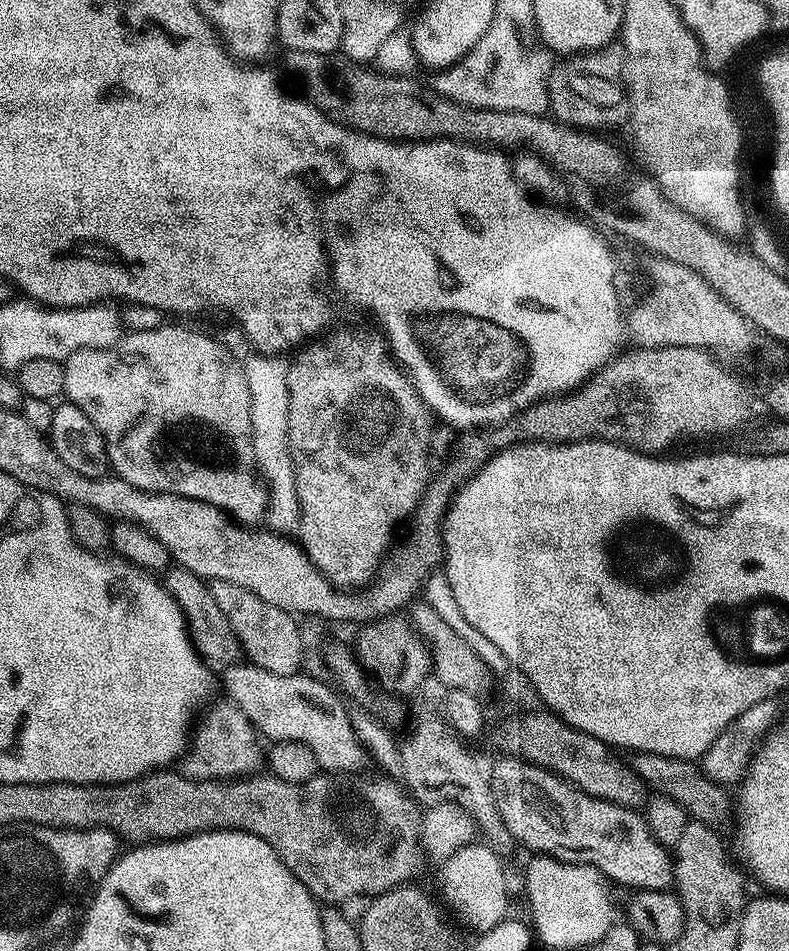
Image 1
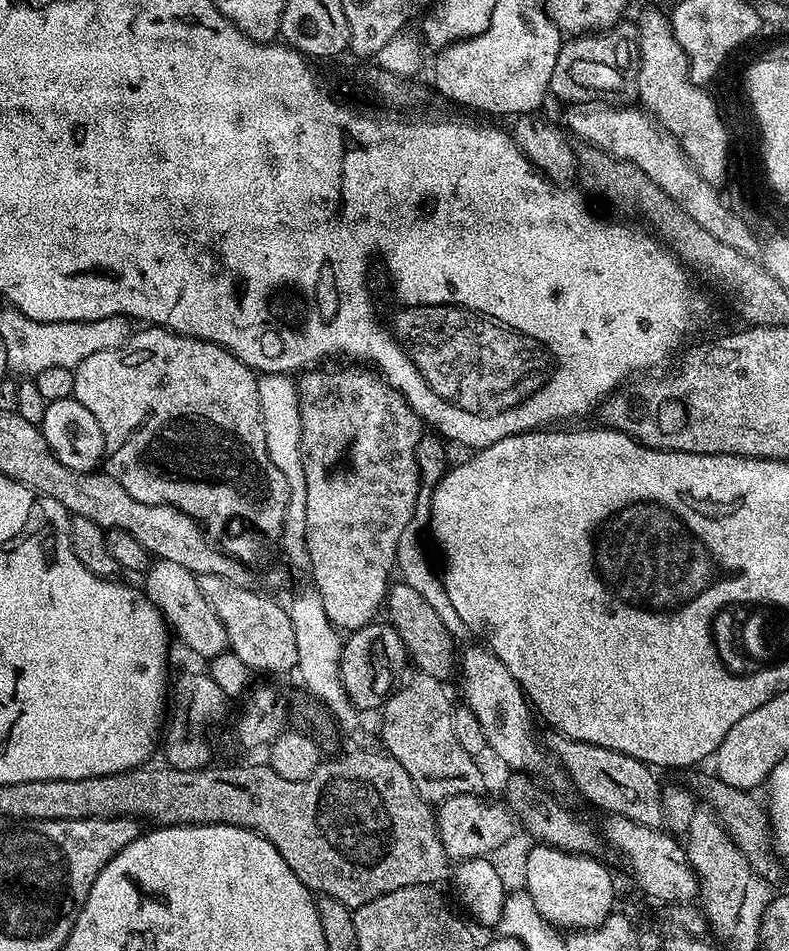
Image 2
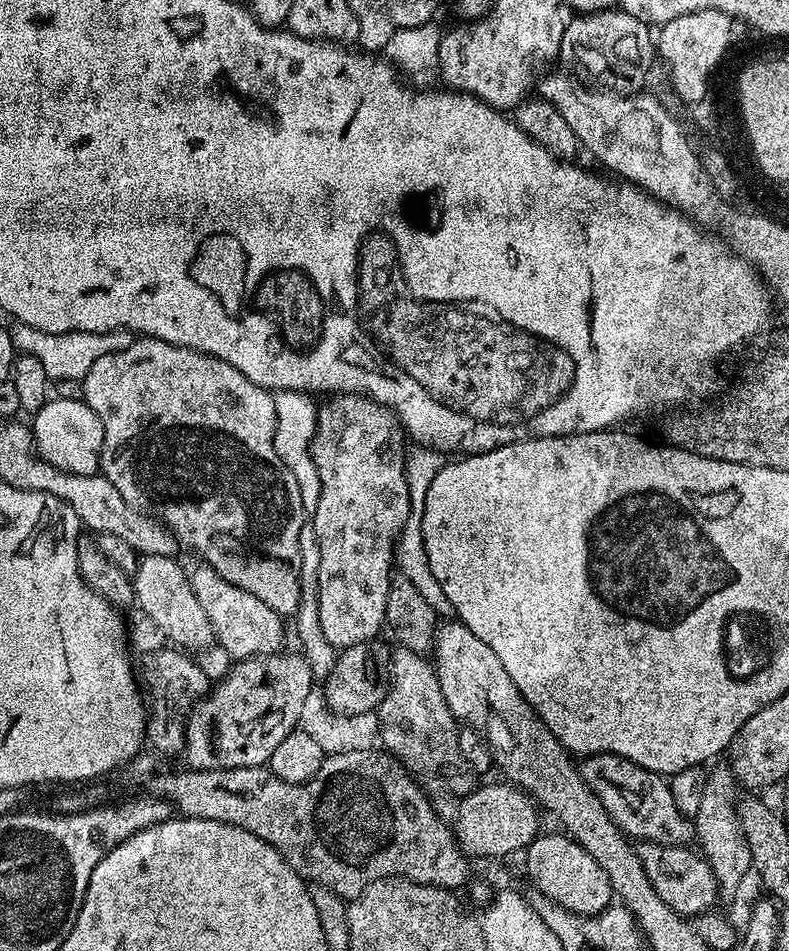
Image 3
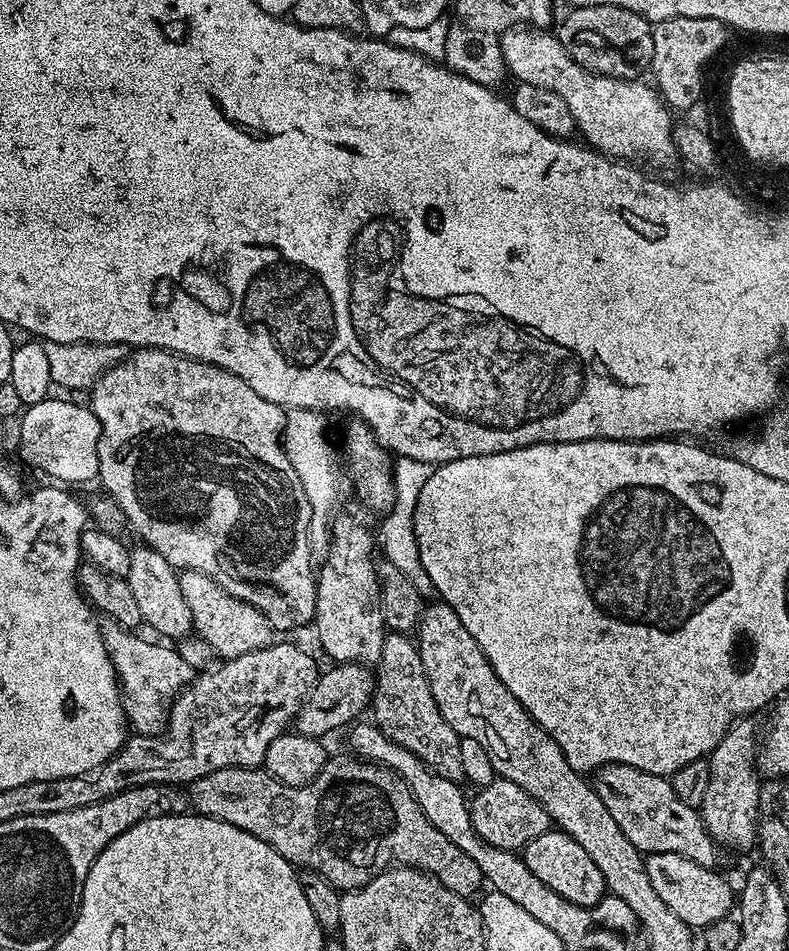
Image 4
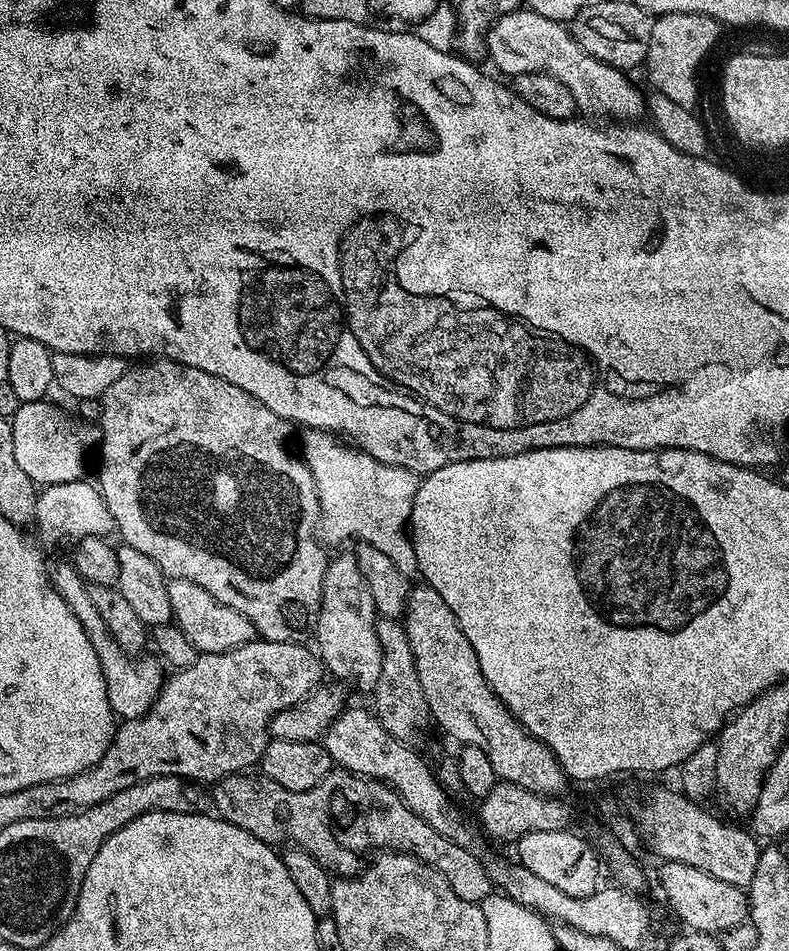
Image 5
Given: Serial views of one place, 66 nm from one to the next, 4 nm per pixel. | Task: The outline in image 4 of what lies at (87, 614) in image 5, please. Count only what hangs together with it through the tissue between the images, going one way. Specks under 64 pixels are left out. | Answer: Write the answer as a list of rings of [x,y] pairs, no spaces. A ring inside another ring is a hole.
[[[103,615],[97,619],[100,630],[100,637],[103,640],[103,646],[106,648],[106,654],[116,671],[116,679],[120,681],[120,701],[124,704],[124,716],[130,725],[133,733],[142,736],[158,736],[163,732],[168,724],[168,712],[172,709],[172,701],[192,683],[194,671],[189,663],[180,656],[175,647],[167,648],[167,643],[157,642],[155,639],[143,640],[136,636],[135,631],[123,628],[118,622],[114,622],[108,616]]]

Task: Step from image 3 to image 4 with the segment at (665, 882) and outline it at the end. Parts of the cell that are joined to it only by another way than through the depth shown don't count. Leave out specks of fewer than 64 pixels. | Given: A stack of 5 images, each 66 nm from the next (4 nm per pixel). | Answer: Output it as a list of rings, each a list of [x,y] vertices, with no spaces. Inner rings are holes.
[[[657,852],[647,853],[644,861],[646,874],[650,878],[650,886],[658,893],[658,898],[682,918],[688,927],[693,930],[709,928],[714,922],[729,919],[731,910],[734,908],[734,890],[719,876],[719,871],[698,866],[690,858],[682,854],[658,854]]]

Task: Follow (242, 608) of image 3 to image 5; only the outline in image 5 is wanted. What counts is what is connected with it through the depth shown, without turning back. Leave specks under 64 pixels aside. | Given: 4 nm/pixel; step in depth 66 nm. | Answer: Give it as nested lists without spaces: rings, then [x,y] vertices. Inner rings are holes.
[[[168,580],[168,593],[172,607],[172,620],[193,644],[197,653],[229,652],[257,639],[256,628],[250,622],[250,618],[246,618],[246,614],[238,614],[238,610],[218,602],[218,598],[214,598],[210,590],[198,586],[198,582]]]

